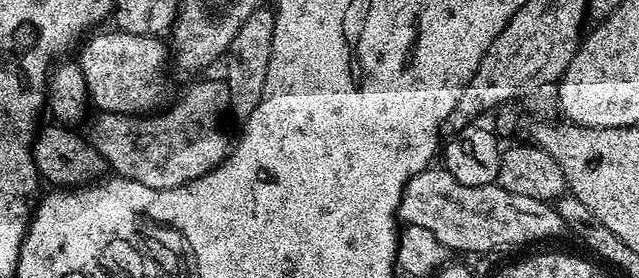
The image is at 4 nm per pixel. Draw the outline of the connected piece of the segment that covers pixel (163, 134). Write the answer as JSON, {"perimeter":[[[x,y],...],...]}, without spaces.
{"perimeter":[[[208,78],[194,83],[162,116],[97,113],[88,139],[115,175],[156,190],[174,189],[210,172],[228,157],[232,142],[220,129],[220,118],[229,111],[230,102],[227,79]]]}

